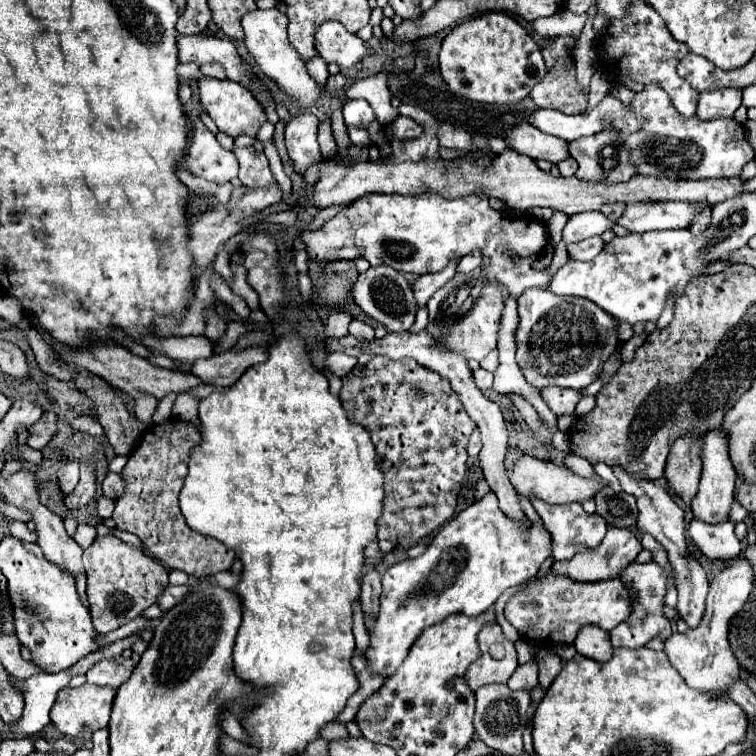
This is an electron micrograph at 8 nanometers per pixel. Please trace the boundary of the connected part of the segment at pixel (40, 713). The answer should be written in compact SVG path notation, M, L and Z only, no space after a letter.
M139 634L129 636L129 638L125 638L125 640L117 640L117 642L109 644L109 650L97 652L97 654L93 654L93 656L82 658L71 668L65 670L65 672L59 672L59 674L45 674L45 672L41 672L41 674L35 674L35 676L27 678L27 680L19 680L19 682L21 682L21 688L23 688L21 694L23 694L23 698L25 698L25 710L23 710L23 716L17 720L17 724L7 724L7 732L9 732L9 734L35 734L35 732L43 730L45 726L49 726L49 724L51 724L49 712L51 712L51 708L53 708L53 704L55 704L55 696L57 696L57 692L59 692L61 688L67 686L67 682L71 680L71 676L85 674L85 672L89 670L89 664L93 664L93 662L99 660L99 658L109 658L109 656L121 654L125 648L131 648L133 640L137 640L137 638L139 638Z

